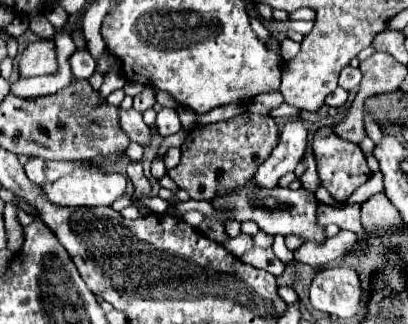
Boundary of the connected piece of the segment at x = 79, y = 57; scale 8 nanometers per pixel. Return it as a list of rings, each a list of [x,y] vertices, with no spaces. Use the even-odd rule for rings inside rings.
[[[88,48],[76,49],[69,59],[72,73],[78,79],[88,79],[96,68],[96,62],[92,58]]]

